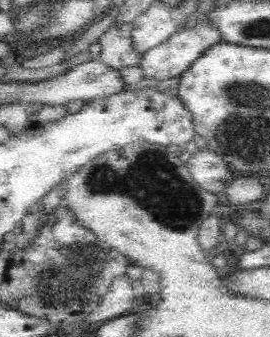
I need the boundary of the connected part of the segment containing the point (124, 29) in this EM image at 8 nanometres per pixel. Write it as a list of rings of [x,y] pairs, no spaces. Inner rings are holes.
[[[117,22],[109,25],[108,30],[99,39],[103,50],[100,52],[98,60],[116,70],[140,65],[142,55],[137,55],[131,47],[132,29],[133,24],[129,22]]]

